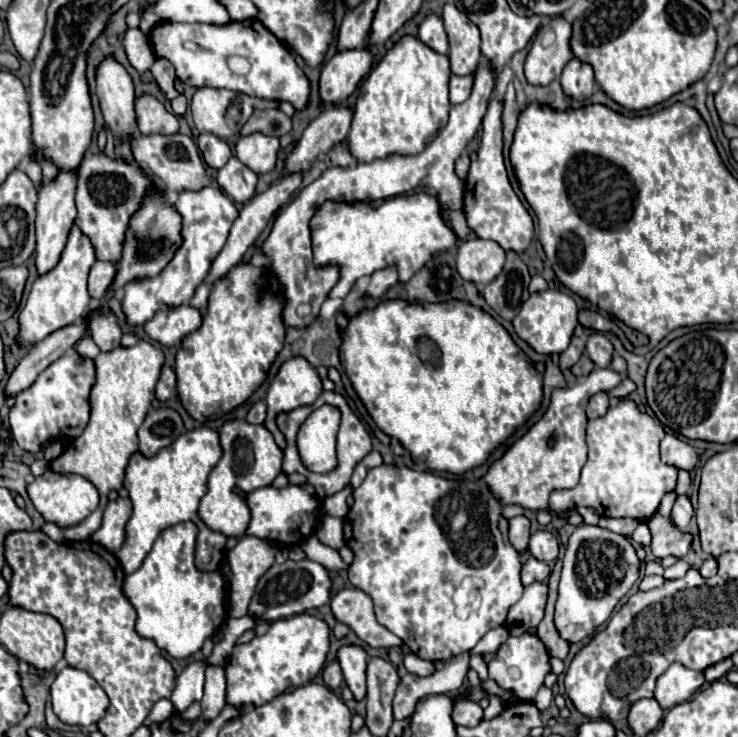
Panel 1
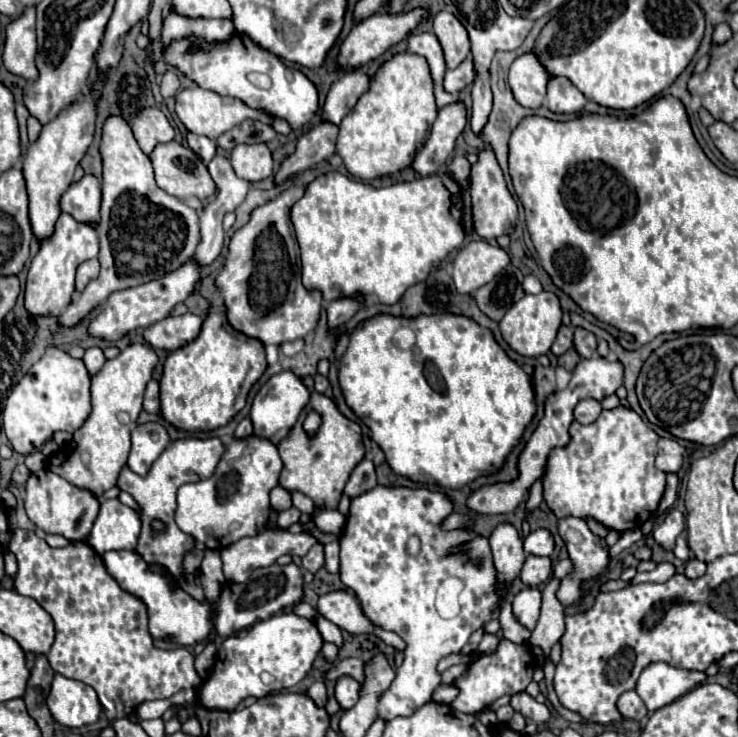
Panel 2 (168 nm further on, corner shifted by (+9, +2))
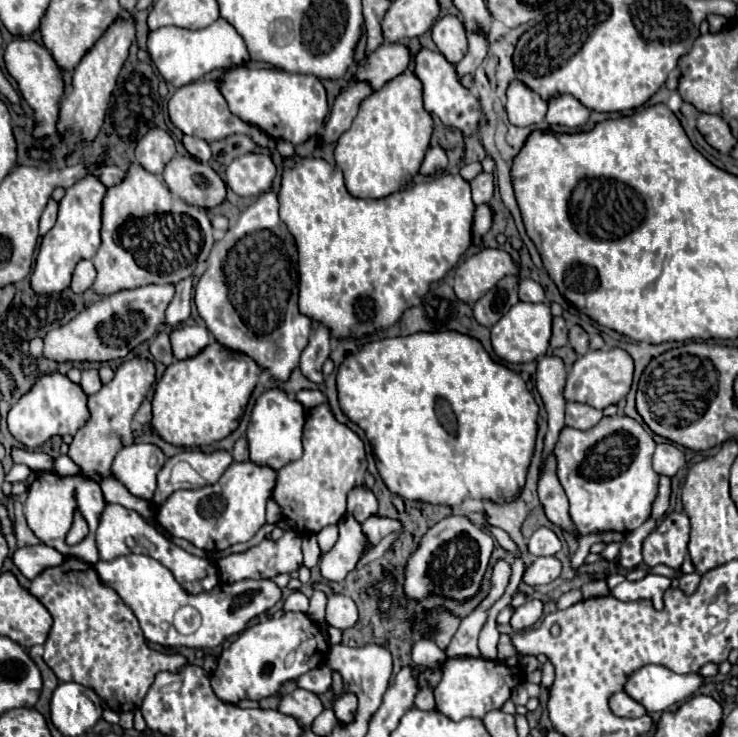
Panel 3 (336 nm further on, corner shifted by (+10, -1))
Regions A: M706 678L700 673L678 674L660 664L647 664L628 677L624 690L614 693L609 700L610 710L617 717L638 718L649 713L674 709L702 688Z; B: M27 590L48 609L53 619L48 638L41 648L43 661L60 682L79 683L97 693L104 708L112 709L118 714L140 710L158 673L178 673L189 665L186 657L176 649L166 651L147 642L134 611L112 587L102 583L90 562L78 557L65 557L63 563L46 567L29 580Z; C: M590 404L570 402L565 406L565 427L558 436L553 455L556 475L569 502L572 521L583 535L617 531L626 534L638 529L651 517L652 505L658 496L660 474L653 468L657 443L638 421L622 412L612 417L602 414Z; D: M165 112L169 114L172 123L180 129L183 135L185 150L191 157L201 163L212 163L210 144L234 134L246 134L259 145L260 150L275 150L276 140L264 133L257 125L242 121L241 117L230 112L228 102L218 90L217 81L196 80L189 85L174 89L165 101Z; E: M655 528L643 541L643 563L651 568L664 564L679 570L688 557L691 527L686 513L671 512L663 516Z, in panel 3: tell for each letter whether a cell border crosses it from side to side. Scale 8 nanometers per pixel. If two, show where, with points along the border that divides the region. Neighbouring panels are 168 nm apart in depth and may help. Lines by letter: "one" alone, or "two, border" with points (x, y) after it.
A: two, border (623, 690), (635, 699), (645, 709), (647, 714)
B: one
C: two, border (604, 416), (590, 428), (581, 429), (565, 426)
D: two, border (184, 134), (198, 136), (209, 144)
E: one

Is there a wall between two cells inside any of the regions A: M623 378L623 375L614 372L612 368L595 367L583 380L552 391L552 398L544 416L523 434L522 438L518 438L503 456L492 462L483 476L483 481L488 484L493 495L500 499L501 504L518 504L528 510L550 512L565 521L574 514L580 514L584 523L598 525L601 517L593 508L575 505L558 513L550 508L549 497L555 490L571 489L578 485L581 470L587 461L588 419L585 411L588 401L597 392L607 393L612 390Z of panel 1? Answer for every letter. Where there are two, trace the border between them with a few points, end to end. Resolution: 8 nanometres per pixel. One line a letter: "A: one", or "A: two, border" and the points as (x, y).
A: one

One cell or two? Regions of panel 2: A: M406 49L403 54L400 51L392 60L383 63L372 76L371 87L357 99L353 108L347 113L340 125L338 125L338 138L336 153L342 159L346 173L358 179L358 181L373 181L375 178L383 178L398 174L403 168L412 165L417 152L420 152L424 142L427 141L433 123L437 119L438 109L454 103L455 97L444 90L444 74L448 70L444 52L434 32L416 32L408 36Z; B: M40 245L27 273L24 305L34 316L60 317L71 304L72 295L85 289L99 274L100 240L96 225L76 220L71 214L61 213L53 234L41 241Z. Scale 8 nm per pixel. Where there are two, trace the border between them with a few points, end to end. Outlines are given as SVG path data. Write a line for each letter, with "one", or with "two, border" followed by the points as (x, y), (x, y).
A: two, border (406, 50), (420, 55), (426, 61), (432, 80), (435, 104), (438, 108)
B: two, border (97, 258), (89, 258), (76, 268), (74, 275), (76, 292)

